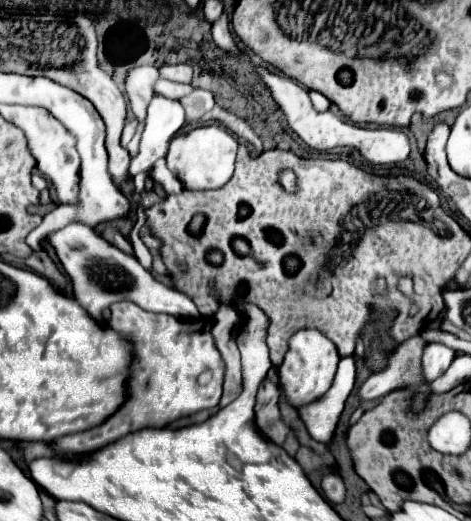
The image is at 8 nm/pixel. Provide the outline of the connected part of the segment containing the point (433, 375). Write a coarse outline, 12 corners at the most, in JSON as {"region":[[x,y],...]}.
{"region":[[427,343],[421,375],[427,383],[441,377],[455,357],[443,343]]}

